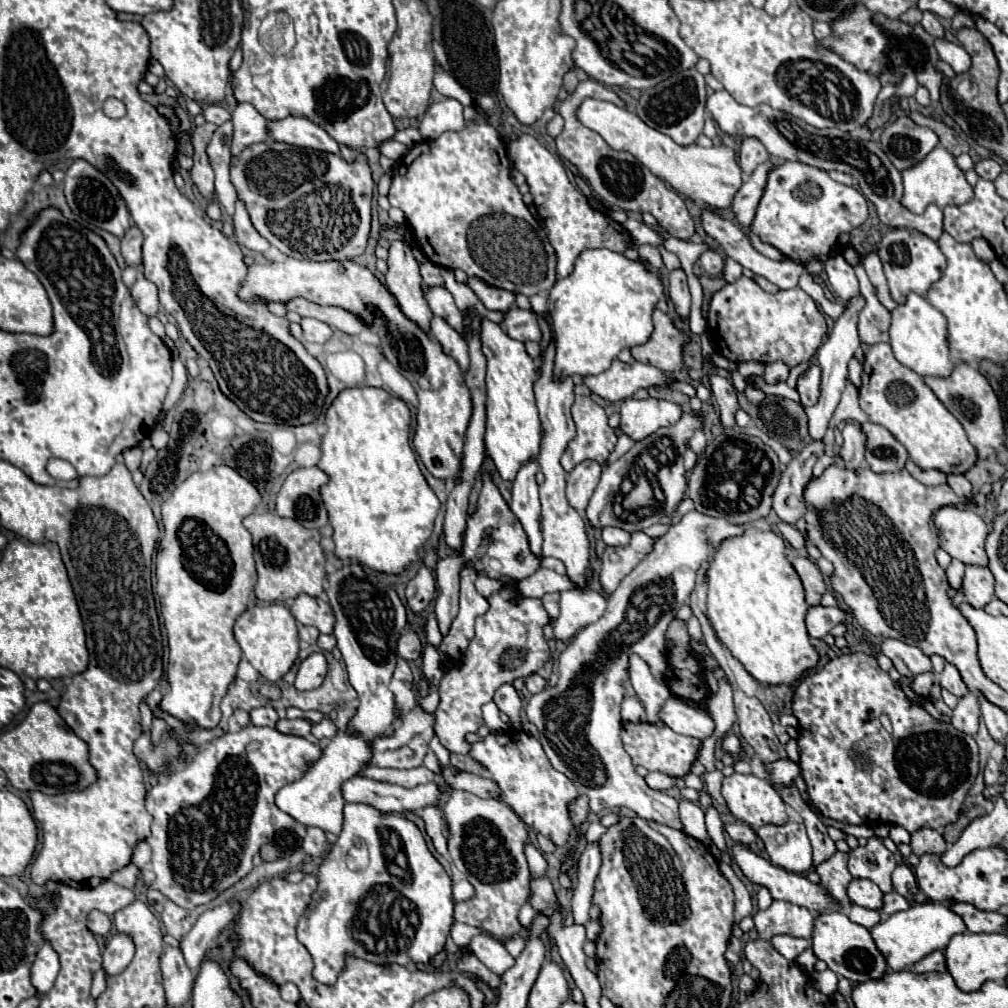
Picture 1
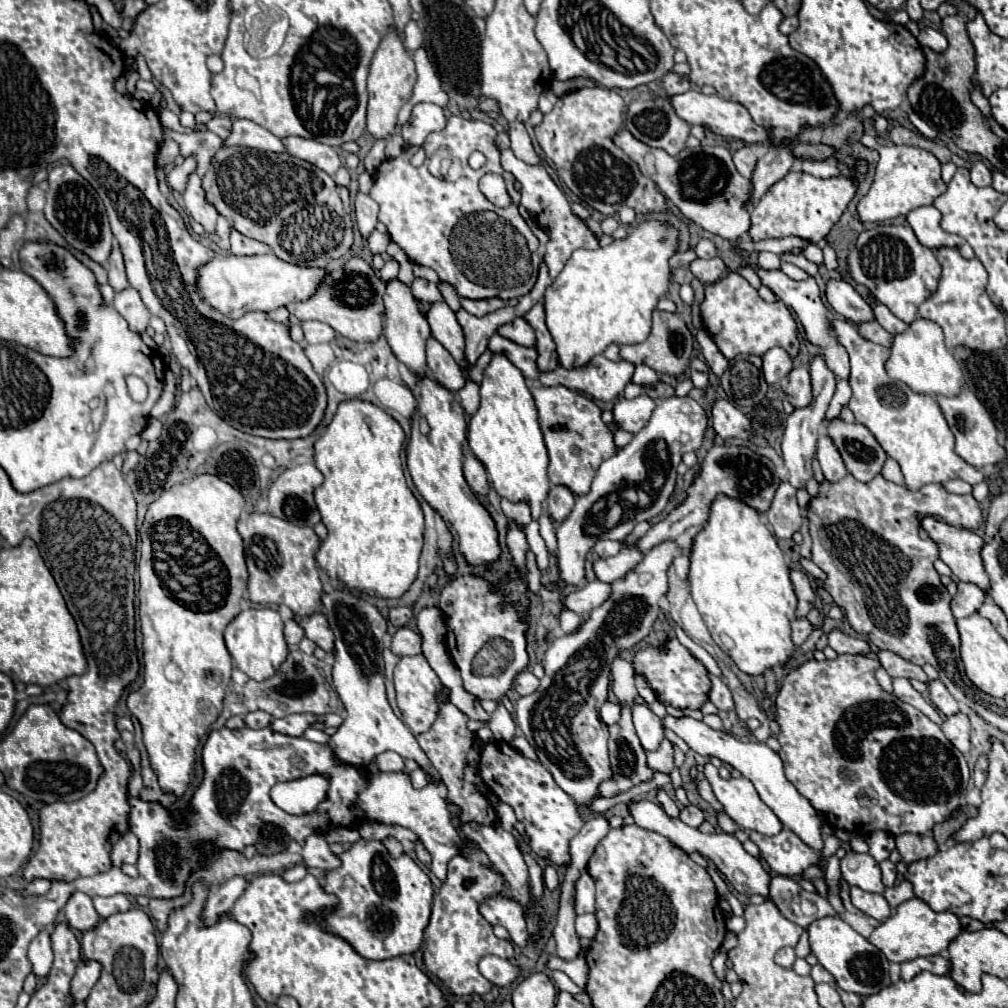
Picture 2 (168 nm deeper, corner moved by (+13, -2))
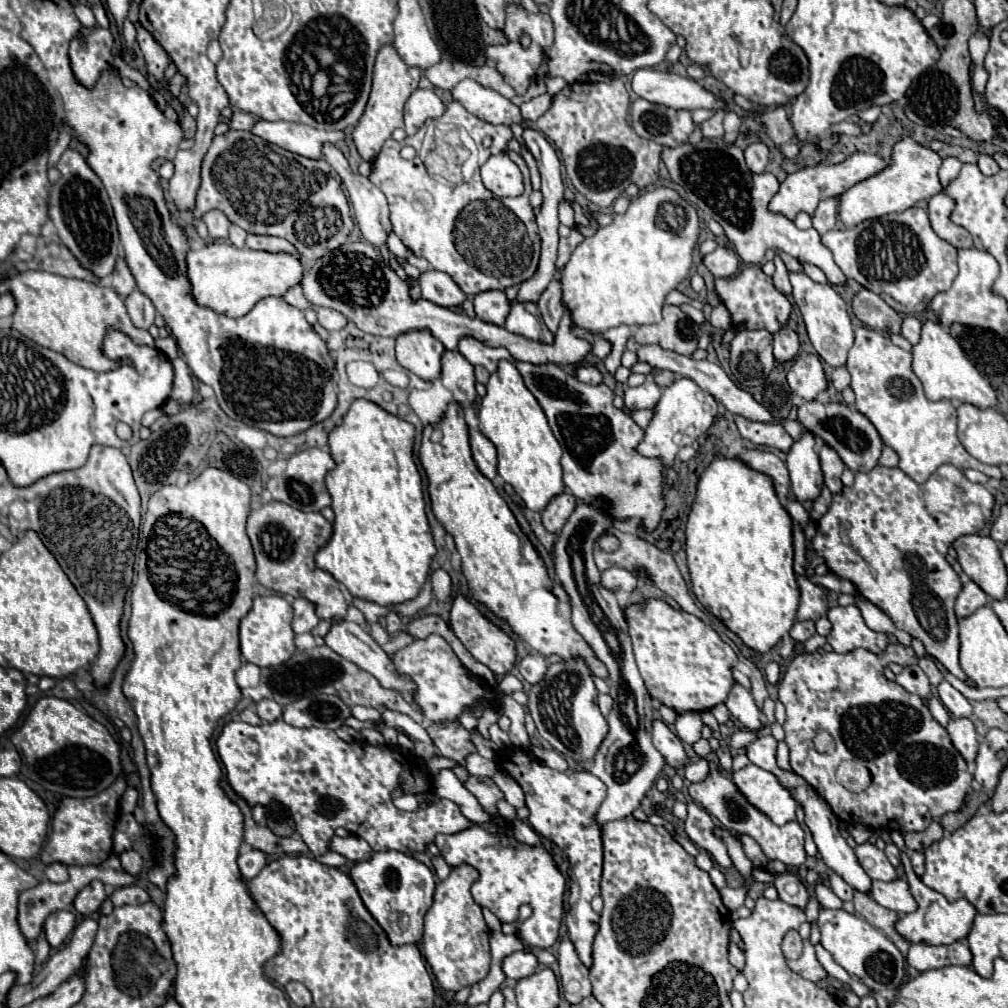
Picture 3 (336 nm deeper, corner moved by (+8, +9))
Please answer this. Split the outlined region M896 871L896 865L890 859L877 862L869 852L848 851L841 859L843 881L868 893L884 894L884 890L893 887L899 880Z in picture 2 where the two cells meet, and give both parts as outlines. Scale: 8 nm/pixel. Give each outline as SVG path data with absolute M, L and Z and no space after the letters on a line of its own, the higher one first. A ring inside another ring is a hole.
M848 851L841 859L843 881L868 893L884 894L886 886L882 884L879 862L868 853Z
M885 859L885 861L879 862L879 867L882 874L882 884L886 888L893 887L893 885L899 880L897 875L896 865L890 861L890 859Z

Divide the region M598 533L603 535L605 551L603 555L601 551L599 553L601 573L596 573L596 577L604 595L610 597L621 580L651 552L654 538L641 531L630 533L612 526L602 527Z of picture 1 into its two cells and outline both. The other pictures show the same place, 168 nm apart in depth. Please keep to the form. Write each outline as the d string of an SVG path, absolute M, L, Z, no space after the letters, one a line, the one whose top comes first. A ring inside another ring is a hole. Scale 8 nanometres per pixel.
M602 527L598 530L598 533L603 535L603 545L612 547L624 547L630 543L632 534L628 531L624 531L620 527Z
M641 531L631 534L630 543L627 546L605 546L603 555L601 551L599 553L598 565L601 563L601 573L596 573L596 577L606 597L610 597L621 580L651 552L654 538L648 537Z

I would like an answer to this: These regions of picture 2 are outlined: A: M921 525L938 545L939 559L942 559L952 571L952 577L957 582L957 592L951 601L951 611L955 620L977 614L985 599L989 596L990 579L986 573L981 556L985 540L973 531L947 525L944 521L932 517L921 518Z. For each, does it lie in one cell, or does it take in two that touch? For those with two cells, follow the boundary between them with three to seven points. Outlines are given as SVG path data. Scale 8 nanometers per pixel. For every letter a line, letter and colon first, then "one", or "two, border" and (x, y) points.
A: two, border (957, 582), (972, 582), (987, 596)

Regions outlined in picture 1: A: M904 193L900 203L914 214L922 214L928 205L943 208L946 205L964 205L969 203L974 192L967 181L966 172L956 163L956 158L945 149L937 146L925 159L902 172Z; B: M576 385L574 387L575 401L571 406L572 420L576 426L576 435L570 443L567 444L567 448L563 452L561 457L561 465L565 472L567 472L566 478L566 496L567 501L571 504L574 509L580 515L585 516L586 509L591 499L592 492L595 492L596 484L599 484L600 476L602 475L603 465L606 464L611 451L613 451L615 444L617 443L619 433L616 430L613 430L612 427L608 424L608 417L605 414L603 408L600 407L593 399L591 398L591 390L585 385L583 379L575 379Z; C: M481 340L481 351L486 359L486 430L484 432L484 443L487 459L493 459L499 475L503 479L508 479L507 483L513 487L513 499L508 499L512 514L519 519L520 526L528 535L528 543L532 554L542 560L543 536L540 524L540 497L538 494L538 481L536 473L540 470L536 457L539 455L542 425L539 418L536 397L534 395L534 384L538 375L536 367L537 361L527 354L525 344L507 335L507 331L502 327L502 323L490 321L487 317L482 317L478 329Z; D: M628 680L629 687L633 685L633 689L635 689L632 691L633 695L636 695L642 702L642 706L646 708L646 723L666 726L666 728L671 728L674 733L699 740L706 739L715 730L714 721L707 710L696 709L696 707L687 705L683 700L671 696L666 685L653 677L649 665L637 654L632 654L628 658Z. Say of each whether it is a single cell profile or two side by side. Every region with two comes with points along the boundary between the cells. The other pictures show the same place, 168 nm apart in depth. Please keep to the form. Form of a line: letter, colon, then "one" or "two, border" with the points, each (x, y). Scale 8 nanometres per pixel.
A: one
B: two, border (602, 465), (592, 458), (585, 458), (567, 472)
C: two, border (535, 458), (527, 460), (518, 469), (514, 479), (509, 483)
D: two, border (670, 695), (660, 706), (657, 713), (658, 718), (664, 725)

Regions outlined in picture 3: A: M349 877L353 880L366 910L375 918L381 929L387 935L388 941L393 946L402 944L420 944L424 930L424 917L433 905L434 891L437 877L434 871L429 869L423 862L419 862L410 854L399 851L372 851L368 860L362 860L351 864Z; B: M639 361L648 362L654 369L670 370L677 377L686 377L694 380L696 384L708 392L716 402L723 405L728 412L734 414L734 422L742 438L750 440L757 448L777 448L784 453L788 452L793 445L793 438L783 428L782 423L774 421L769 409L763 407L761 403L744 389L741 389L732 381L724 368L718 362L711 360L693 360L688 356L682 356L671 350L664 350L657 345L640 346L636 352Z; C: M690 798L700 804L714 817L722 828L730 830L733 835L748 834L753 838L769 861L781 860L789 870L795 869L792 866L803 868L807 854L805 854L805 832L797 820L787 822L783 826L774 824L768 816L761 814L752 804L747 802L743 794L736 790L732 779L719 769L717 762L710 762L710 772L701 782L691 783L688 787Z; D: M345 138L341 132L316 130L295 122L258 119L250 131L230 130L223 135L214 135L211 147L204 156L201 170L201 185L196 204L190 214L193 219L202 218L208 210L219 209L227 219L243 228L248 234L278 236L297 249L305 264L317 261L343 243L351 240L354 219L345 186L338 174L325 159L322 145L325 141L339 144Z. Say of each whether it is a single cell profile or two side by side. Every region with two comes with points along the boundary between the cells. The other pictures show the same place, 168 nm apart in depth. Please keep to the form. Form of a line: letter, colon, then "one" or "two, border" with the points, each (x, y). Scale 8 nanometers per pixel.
A: one
B: two, border (734, 415), (743, 415), (751, 420), (773, 421)
C: one
D: two, border (250, 131), (294, 153), (321, 159)

